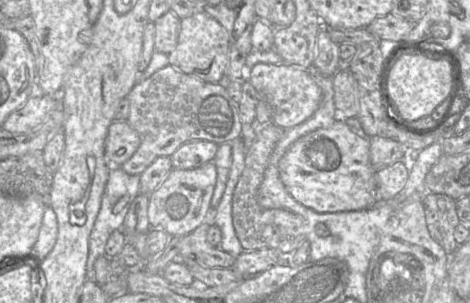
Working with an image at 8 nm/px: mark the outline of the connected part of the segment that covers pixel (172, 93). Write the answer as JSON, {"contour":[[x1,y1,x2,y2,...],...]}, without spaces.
{"contour":[[167,65,145,81,136,83,126,97,129,101,129,117,126,121,140,136,139,148,121,165,130,175,140,175,158,157,170,156,186,142,200,139,219,145,242,135,243,124,239,116,238,103,230,97,224,82,208,83]]}

